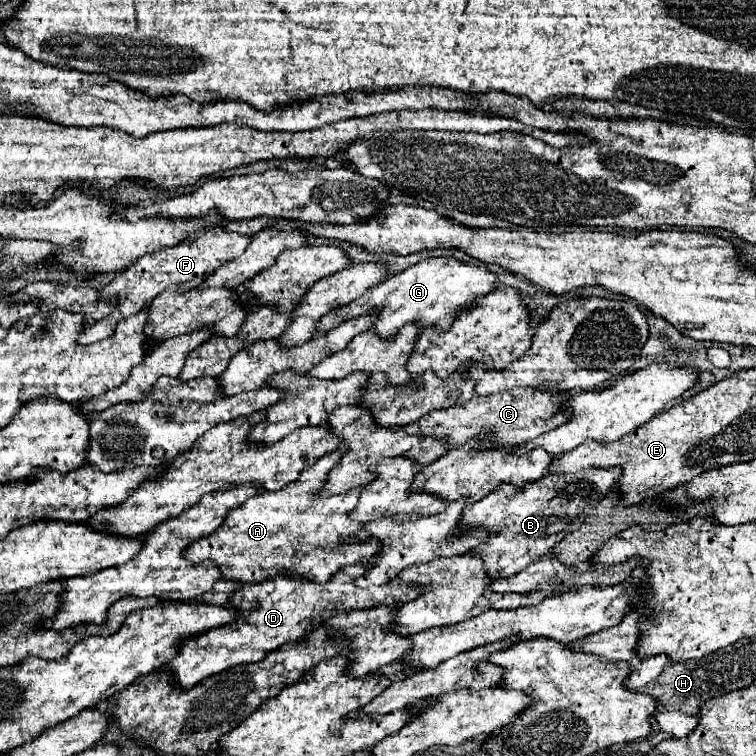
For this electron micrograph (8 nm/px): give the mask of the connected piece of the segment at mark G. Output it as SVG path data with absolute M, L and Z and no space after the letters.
M435 256L435 258L423 258L421 262L409 266L401 274L395 274L387 280L383 280L379 286L367 290L361 298L335 308L333 312L327 312L319 320L319 332L327 332L335 326L339 326L345 320L363 316L371 312L373 308L379 308L379 316L375 324L371 326L379 336L389 338L397 334L397 330L407 324L407 322L417 322L419 326L439 326L441 330L447 330L451 326L451 320L455 314L461 314L475 298L483 298L483 294L491 292L499 284L497 274L491 272L483 264L467 264L459 258L449 258L449 256Z

